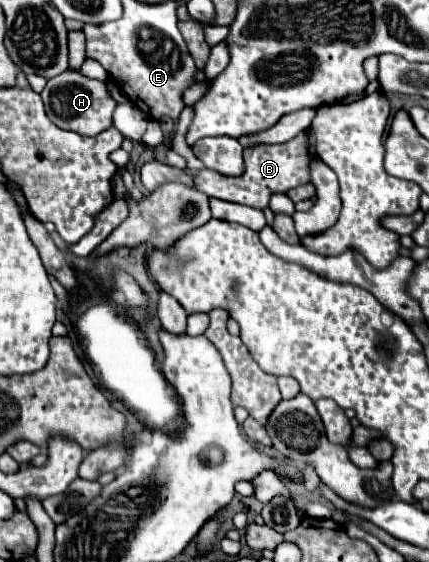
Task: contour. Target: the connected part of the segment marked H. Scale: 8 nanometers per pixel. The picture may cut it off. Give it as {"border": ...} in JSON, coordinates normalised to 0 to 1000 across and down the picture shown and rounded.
{"border":[[[152,125],[147,132],[119,139],[100,160],[100,181],[110,206],[147,231],[170,231],[193,242],[226,242],[249,231],[259,217],[259,203],[273,181],[254,171],[249,149],[235,142],[217,142],[193,135],[184,125]]]}

